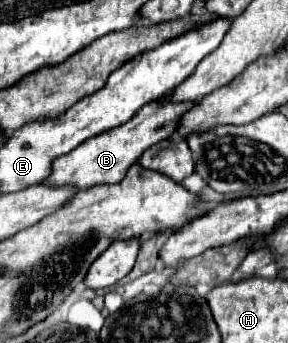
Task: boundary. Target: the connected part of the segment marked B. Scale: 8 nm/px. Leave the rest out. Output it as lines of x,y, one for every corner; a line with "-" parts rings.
152,101
144,105
128,123
122,127
116,127
116,131
108,131
104,135
96,135
96,139
88,139
88,143
82,143
72,151
72,155
64,155
64,159
58,159
56,171
52,173
52,179
48,179
50,185
64,185
72,183
80,189
88,189
102,183
118,183
126,171
140,159
140,155
156,145
162,139
168,139
176,133
176,127
180,125
180,115
190,111
196,103
190,101

